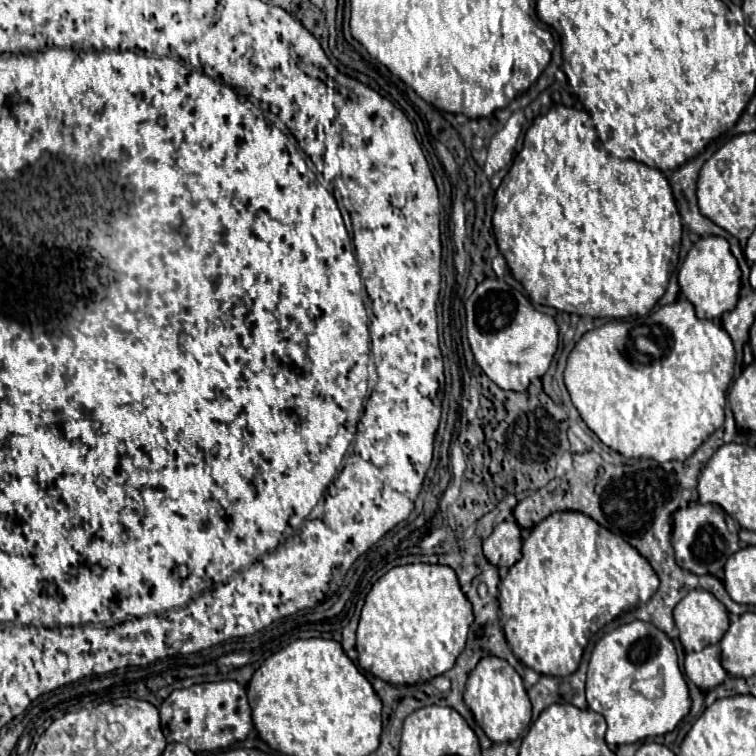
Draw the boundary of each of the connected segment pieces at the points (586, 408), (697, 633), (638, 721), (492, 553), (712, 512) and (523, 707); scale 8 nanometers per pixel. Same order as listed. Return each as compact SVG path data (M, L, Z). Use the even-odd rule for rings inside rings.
M679 299L637 321L609 321L587 331L569 353L565 387L587 427L623 457L645 457L659 463L685 461L724 423L727 389L733 379L735 349L723 327L695 315L693 303Z
M693 589L693 591L689 591L679 601L679 605L675 607L673 615L675 615L675 625L679 629L679 639L681 639L681 643L683 643L683 647L685 647L687 653L689 651L701 651L707 645L719 643L721 637L723 637L723 633L729 627L729 613L727 613L727 609L723 607L723 603L719 599L715 599L715 595L711 595L705 589Z
M631 621L607 633L593 649L587 669L587 703L593 711L601 713L607 721L605 741L609 745L635 743L647 737L657 737L673 731L677 723L689 713L691 697L683 673L677 663L677 651L673 641L659 631L653 623ZM611 643L611 647L609 647ZM663 675L663 695L647 699L631 685L637 679L649 679Z
M515 521L497 523L483 543L483 553L497 567L511 567L521 559L521 529Z
M689 503L687 507L673 511L671 515L671 543L679 567L695 575L717 575L723 571L723 563L739 551L739 523L735 523L719 505Z
M493 655L483 657L477 667L469 673L463 697L465 705L473 711L475 721L495 743L515 741L531 723L531 701L523 687L523 679L505 659Z

